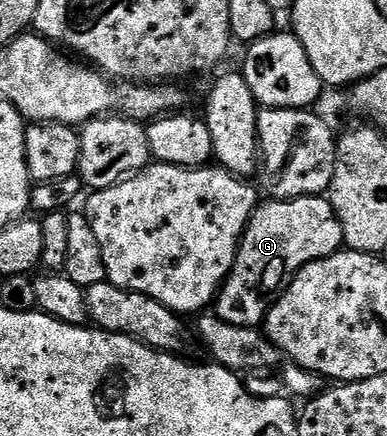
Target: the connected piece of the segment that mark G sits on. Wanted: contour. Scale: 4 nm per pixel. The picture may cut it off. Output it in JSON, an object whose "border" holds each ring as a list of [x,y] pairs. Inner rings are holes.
{"border":[[[329,197],[266,200],[250,218],[238,246],[234,267],[213,303],[213,313],[221,322],[237,326],[263,325],[268,309],[266,282],[274,292],[281,291],[299,270],[321,258],[337,254],[344,246],[344,228]]]}

